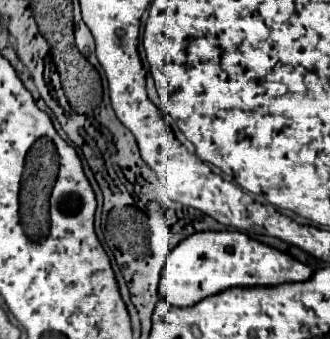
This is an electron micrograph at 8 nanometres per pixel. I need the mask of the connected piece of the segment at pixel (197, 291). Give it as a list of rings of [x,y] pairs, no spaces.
[[[228,230],[226,232],[196,232],[196,234],[188,236],[186,240],[182,240],[170,252],[164,274],[162,274],[162,282],[158,288],[158,296],[176,308],[188,308],[208,296],[228,290],[228,288],[254,288],[254,286],[278,286],[278,284],[286,284],[286,282],[306,282],[312,274],[314,274],[314,270],[310,266],[306,266],[306,264],[294,260],[292,256],[278,252],[266,244],[260,244],[242,232],[236,232],[236,230],[234,232],[228,232]]]

